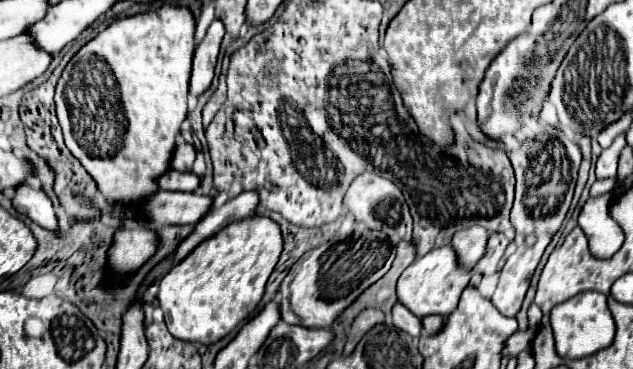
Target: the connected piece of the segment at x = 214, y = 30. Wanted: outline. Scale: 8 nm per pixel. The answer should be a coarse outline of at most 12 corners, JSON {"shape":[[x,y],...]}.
{"shape":[[216,18],[194,54],[190,90],[200,96],[214,78],[224,26]]}

